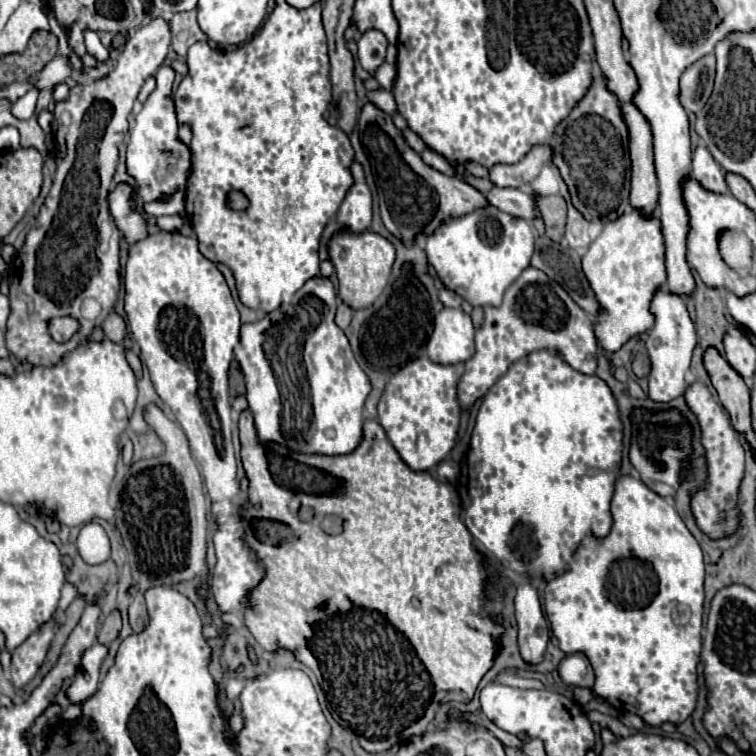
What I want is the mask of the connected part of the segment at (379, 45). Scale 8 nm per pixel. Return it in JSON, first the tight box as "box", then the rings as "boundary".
{"box":[358,29,388,73],"boundary":[[[376,29],[366,31],[362,35],[362,39],[358,41],[358,59],[360,59],[362,67],[366,71],[374,73],[384,63],[386,47],[388,47],[388,41],[380,31],[376,31]]]}

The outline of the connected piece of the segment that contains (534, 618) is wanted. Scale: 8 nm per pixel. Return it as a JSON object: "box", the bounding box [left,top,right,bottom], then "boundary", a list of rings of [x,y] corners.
{"box":[516,583,548,665],"boundary":[[[524,583],[516,593],[516,619],[518,619],[518,645],[526,663],[536,665],[544,659],[548,645],[548,623],[542,615],[538,593],[532,583]]]}

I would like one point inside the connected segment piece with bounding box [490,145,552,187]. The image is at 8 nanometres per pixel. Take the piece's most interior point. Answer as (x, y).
(527, 170)

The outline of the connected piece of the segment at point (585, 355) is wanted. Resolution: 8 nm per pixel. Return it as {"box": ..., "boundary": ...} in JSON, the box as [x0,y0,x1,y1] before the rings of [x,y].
{"box":[458,267,598,407],"boundary":[[[528,267],[516,283],[508,287],[500,307],[484,307],[484,323],[476,331],[476,353],[464,363],[466,371],[458,383],[460,407],[472,407],[514,361],[538,349],[560,353],[580,373],[594,373],[598,365],[598,345],[592,333],[594,319],[580,309],[556,281],[548,279],[544,271]]]}

